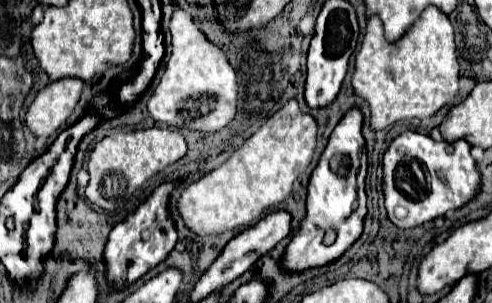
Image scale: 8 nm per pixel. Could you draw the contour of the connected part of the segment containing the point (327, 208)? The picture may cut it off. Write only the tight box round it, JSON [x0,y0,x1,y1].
[281,109,367,273]

